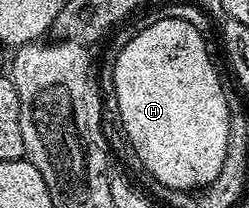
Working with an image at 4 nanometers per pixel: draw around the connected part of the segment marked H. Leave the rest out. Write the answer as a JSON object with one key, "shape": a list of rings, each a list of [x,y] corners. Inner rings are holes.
{"shape":[[[166,17],[164,20],[156,20],[148,24],[128,44],[124,44],[122,49],[117,51],[118,58],[112,65],[114,75],[114,91],[116,92],[116,104],[120,104],[120,120],[128,132],[128,140],[132,140],[134,156],[142,162],[143,170],[147,170],[160,184],[164,184],[173,190],[184,190],[187,192],[201,191],[203,186],[212,184],[216,176],[220,176],[220,168],[224,168],[224,156],[228,152],[228,136],[230,135],[230,113],[228,104],[231,99],[226,95],[226,90],[222,87],[222,78],[218,75],[218,70],[214,67],[214,62],[210,59],[210,50],[206,47],[207,39],[192,24],[184,24],[184,20]]]}

